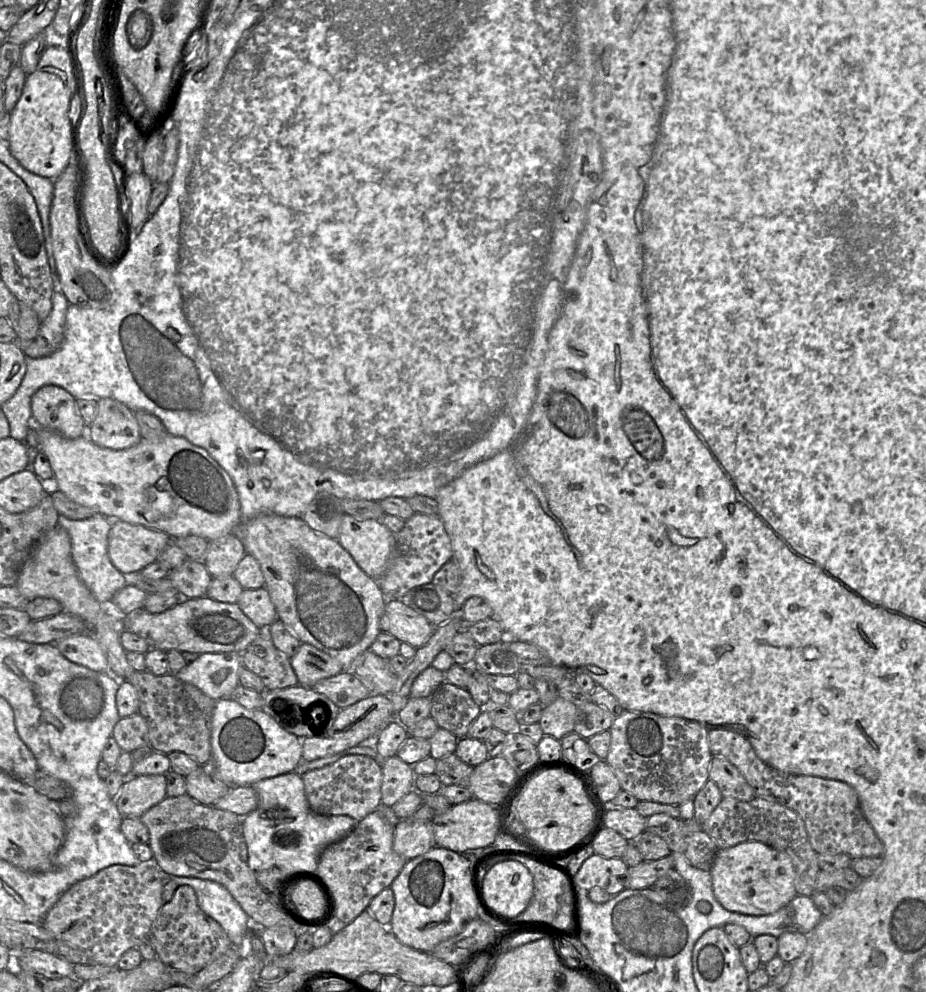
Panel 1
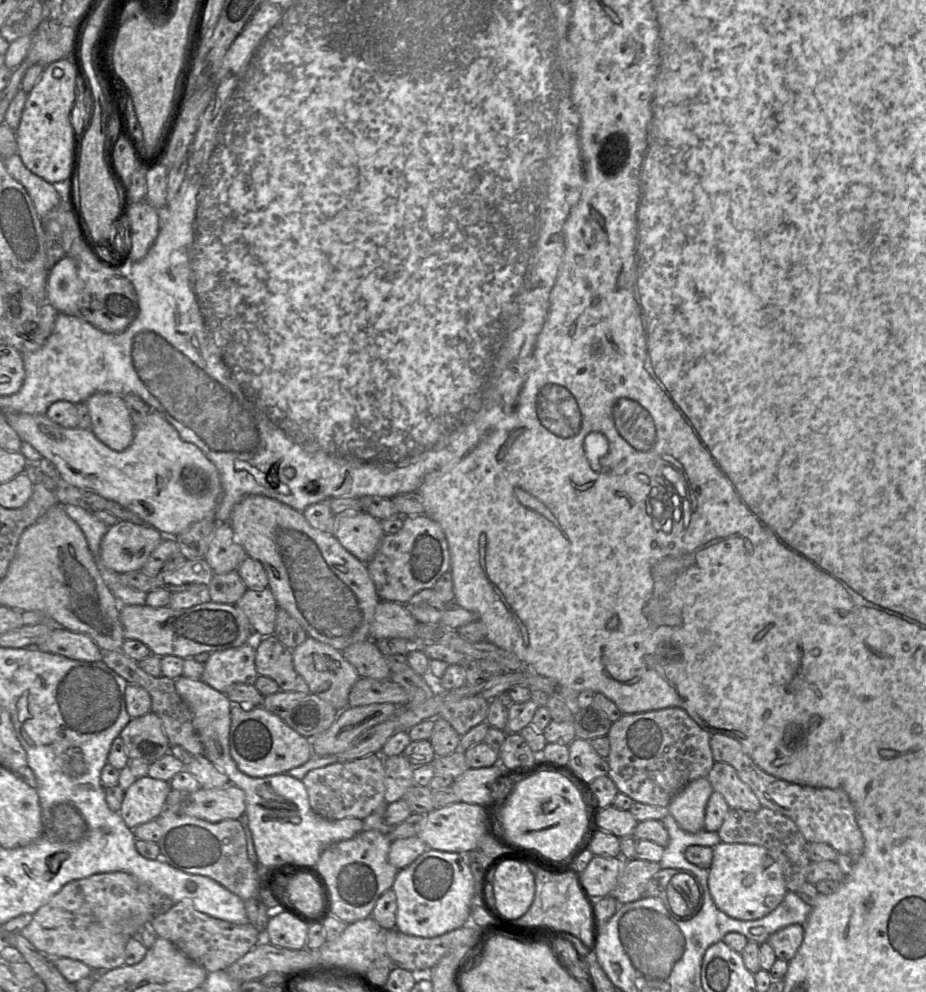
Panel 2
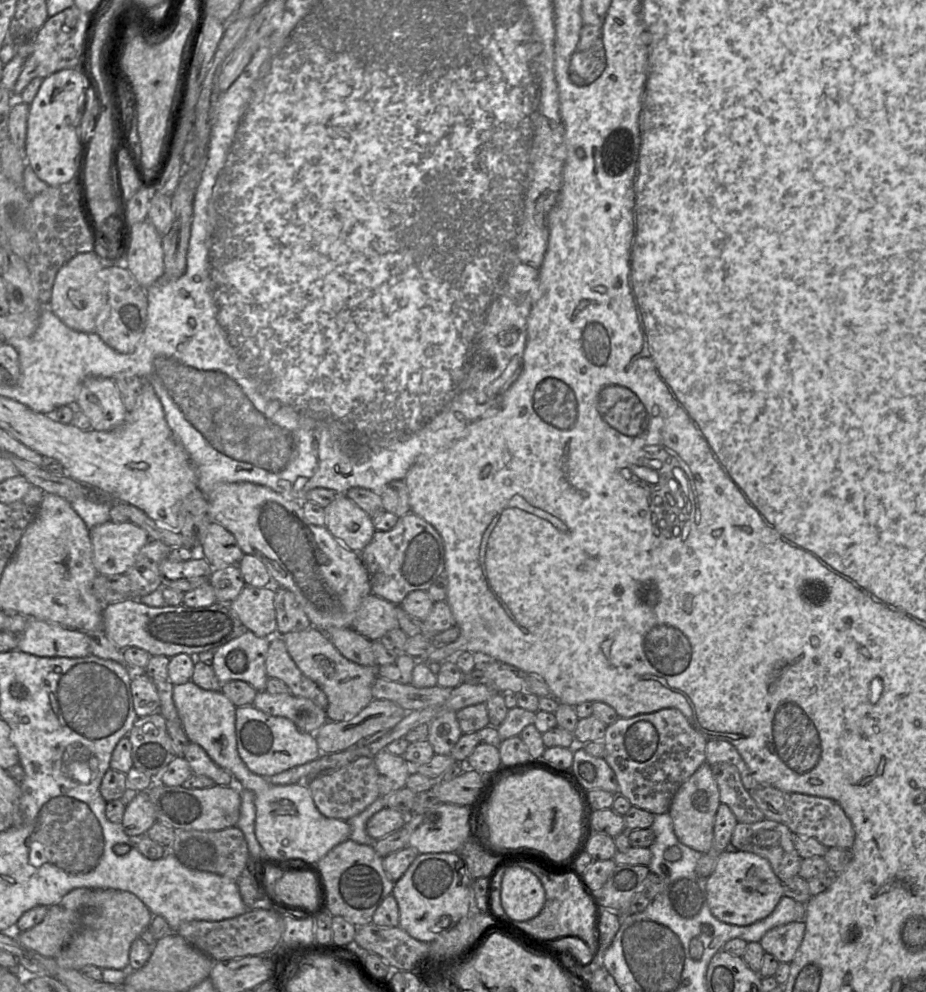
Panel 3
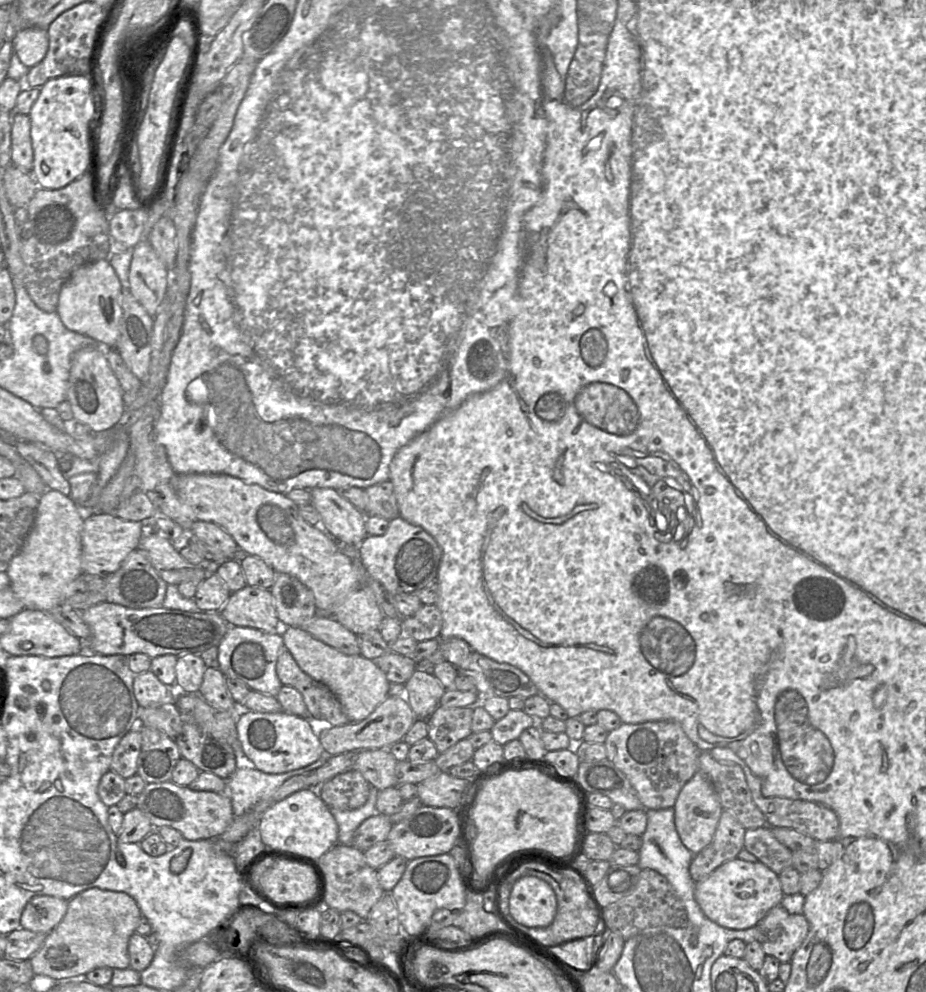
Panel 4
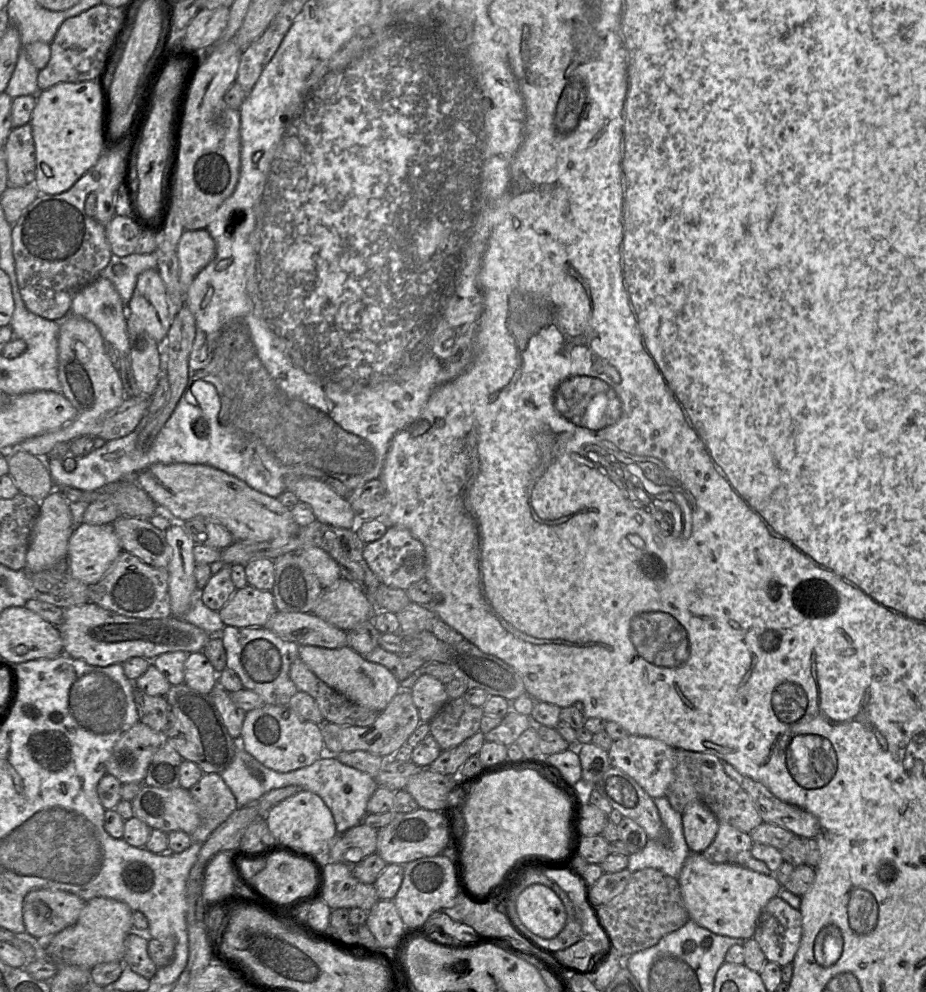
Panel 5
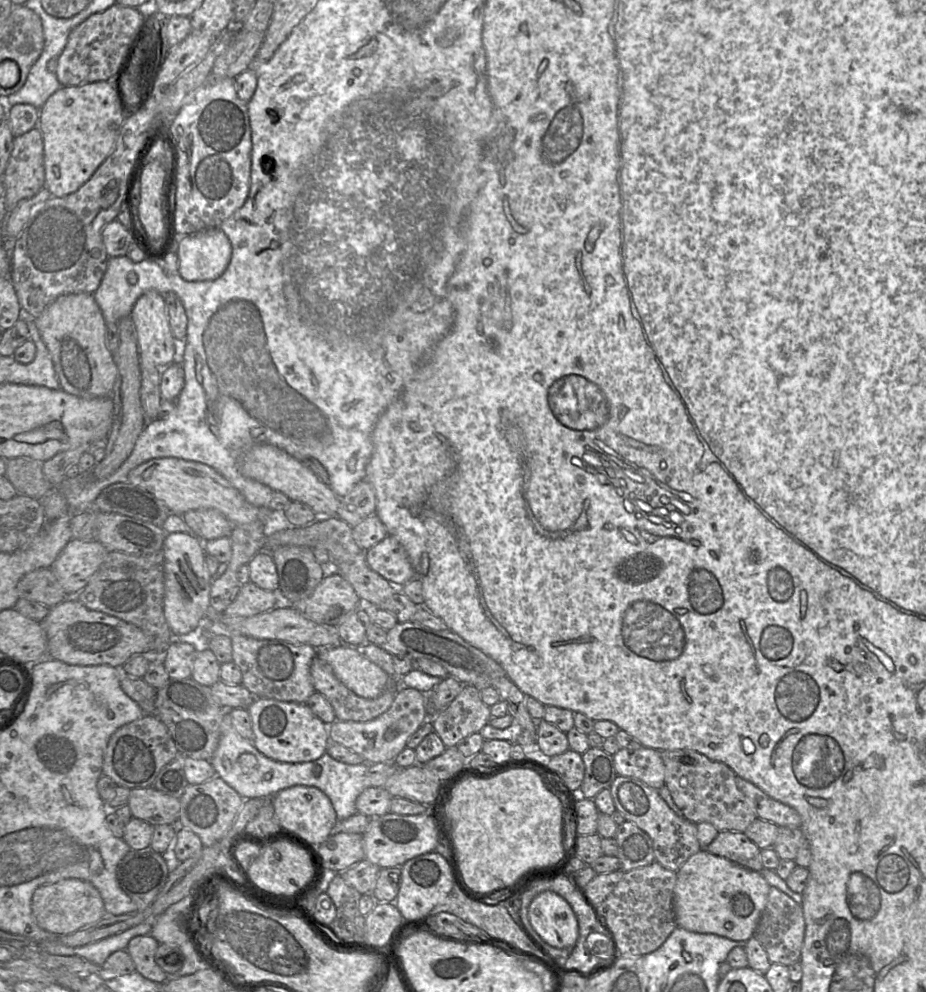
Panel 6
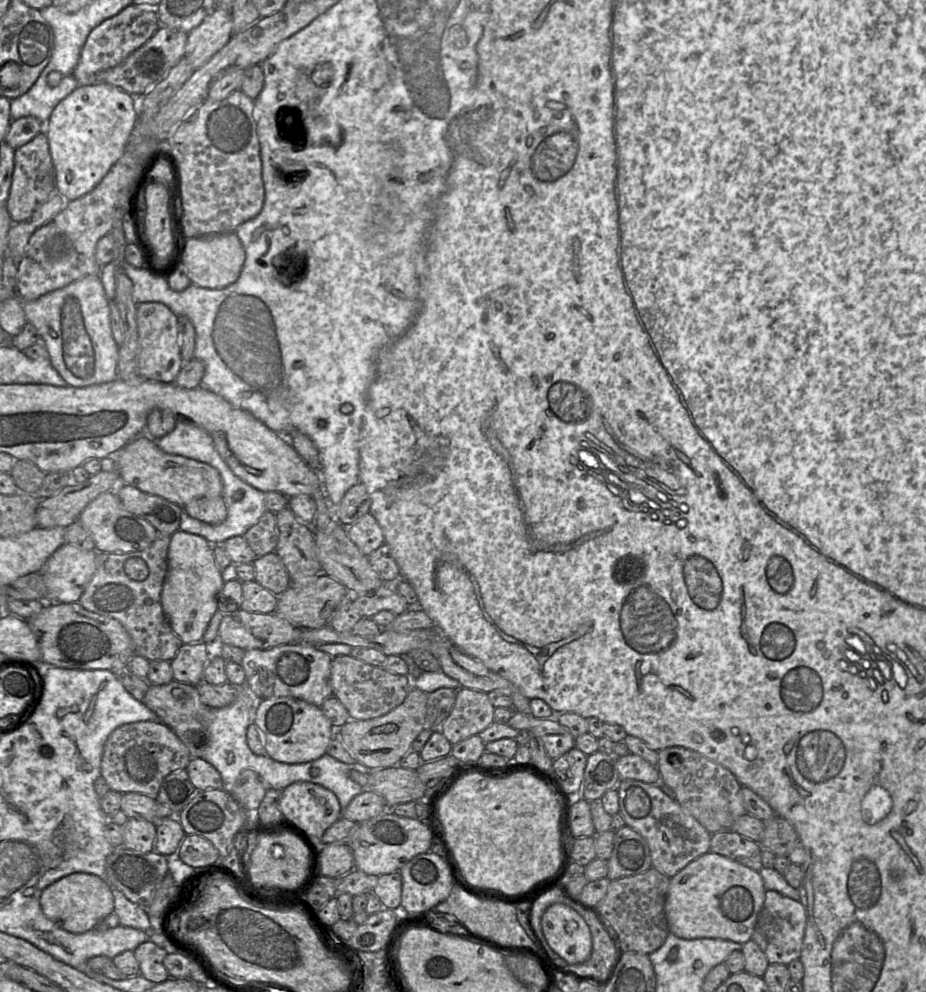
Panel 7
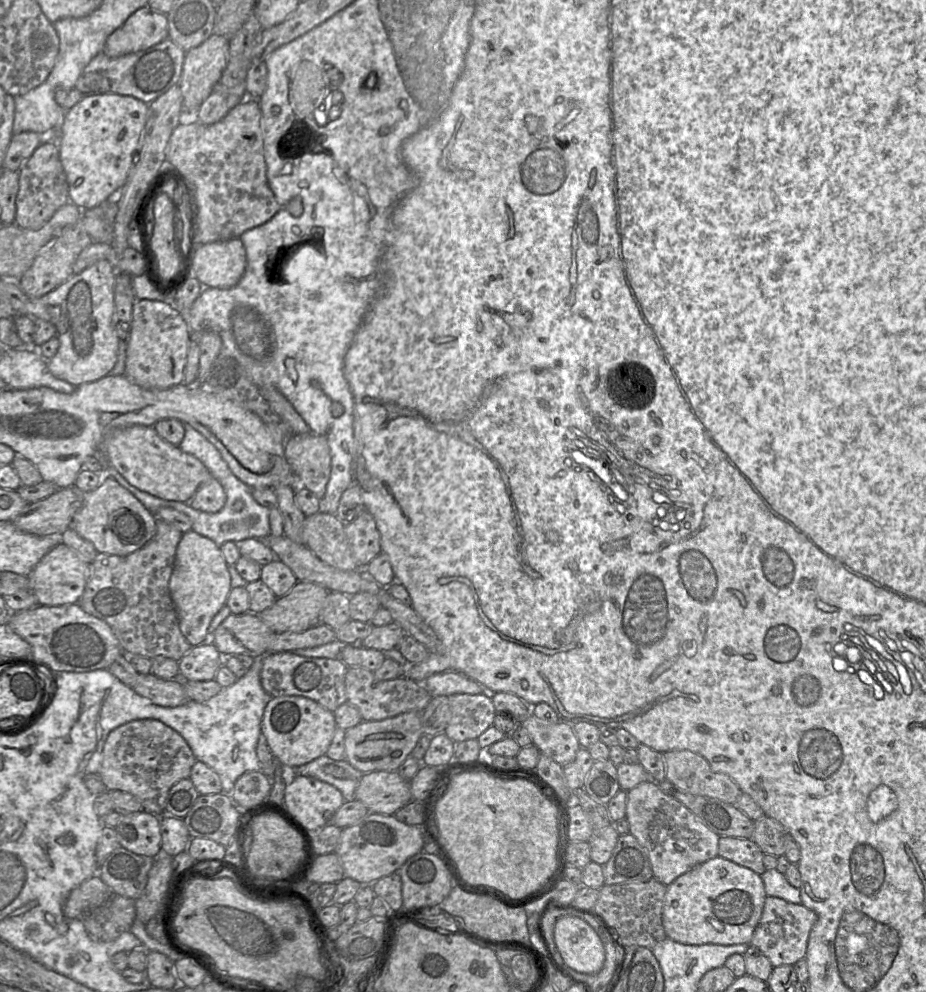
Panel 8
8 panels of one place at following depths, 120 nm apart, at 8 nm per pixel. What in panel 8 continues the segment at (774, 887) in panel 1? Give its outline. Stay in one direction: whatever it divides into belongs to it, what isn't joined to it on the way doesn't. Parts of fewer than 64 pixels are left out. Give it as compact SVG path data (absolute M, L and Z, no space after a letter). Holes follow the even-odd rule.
M716 856L675 879L666 888L662 924L666 937L687 945L749 944L767 895L761 876Z

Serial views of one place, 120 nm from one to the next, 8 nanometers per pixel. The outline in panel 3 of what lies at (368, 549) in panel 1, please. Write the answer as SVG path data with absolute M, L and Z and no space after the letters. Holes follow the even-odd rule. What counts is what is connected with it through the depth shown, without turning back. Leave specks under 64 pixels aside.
M336 495L336 498L324 508L328 531L346 548L361 553L370 543L375 533L372 518L346 495Z

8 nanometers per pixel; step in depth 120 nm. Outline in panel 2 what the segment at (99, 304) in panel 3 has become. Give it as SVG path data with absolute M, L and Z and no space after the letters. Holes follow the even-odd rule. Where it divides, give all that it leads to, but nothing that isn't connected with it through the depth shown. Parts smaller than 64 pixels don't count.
M65 256L49 271L47 301L59 312L80 317L80 301L85 284L73 258Z

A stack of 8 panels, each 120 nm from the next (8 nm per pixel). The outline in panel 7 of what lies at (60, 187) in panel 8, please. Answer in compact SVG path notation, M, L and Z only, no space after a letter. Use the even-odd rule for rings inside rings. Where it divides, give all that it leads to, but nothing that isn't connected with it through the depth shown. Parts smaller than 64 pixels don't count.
M40 132L27 144L14 151L14 171L6 203L12 223L30 219L33 213L48 201L54 190L57 190L55 169L49 151L49 142L47 135Z

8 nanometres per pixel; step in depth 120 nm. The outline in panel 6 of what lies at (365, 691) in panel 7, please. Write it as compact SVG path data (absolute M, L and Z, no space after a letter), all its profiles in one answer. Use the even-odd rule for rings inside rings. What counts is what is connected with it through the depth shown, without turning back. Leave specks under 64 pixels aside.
M318 657L311 663L310 675L315 692L321 693L328 700L339 721L371 721L389 709L397 693L397 688L392 686L378 698L360 697L341 683L331 667Z

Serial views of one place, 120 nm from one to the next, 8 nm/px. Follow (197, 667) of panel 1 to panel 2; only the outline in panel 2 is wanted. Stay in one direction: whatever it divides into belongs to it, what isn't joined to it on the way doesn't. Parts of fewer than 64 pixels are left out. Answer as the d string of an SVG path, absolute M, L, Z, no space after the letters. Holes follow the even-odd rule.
M247 642L239 647L210 653L204 662L201 681L225 693L234 683L254 685L258 673L255 667L256 643Z

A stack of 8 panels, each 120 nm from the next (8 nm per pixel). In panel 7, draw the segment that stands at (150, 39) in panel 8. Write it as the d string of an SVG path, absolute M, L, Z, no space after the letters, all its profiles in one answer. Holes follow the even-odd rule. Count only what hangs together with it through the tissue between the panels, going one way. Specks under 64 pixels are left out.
M128 5L115 16L104 20L89 33L72 76L77 80L78 85L101 84L93 81L96 73L120 64L131 53L144 45L160 26L155 8Z

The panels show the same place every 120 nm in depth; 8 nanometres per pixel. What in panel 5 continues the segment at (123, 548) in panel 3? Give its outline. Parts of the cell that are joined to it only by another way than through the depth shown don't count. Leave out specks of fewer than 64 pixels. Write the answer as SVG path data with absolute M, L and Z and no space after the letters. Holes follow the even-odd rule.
M82 522L68 543L68 570L77 580L93 585L108 572L122 552L113 525L91 525Z

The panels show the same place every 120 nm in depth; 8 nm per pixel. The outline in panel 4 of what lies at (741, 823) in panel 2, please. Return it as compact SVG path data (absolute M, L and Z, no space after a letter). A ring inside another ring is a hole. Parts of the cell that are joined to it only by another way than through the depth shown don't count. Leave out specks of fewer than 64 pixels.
M769 825L747 829L744 848L777 875L792 866L792 851L774 837Z

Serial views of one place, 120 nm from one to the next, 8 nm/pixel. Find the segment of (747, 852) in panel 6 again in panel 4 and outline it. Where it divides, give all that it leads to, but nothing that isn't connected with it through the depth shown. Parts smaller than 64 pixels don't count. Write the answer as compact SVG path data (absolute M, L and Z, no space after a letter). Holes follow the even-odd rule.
M722 810L712 841L694 855L689 872L695 882L700 882L723 863L737 858L744 848L746 829L728 811Z

